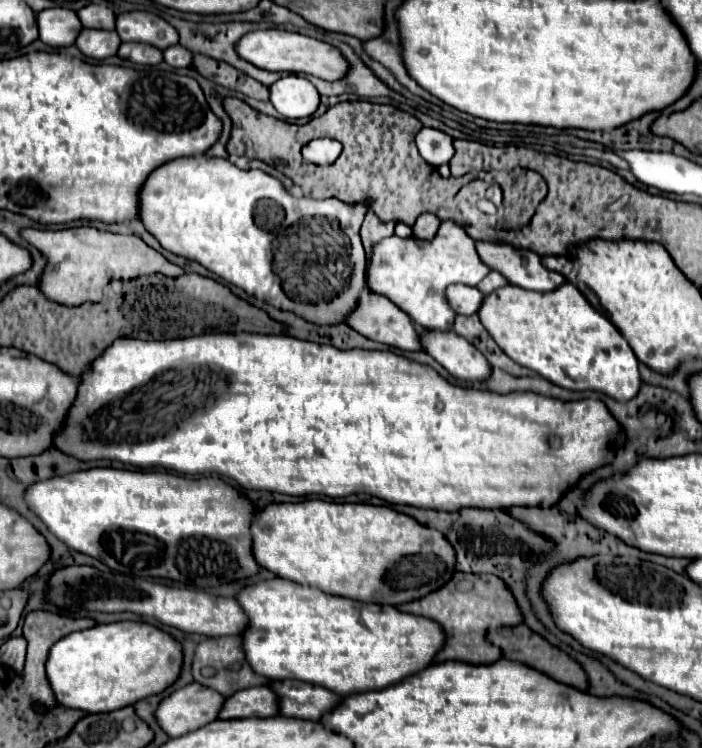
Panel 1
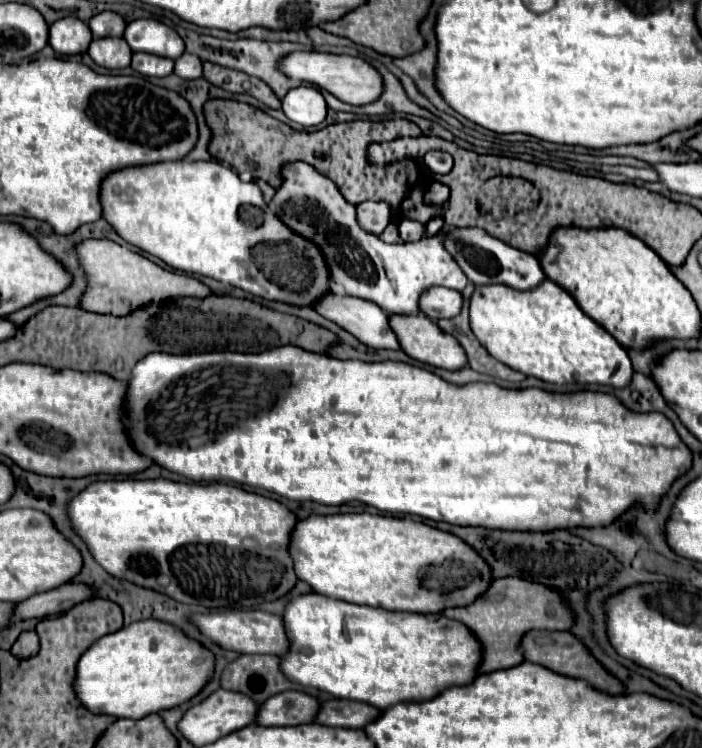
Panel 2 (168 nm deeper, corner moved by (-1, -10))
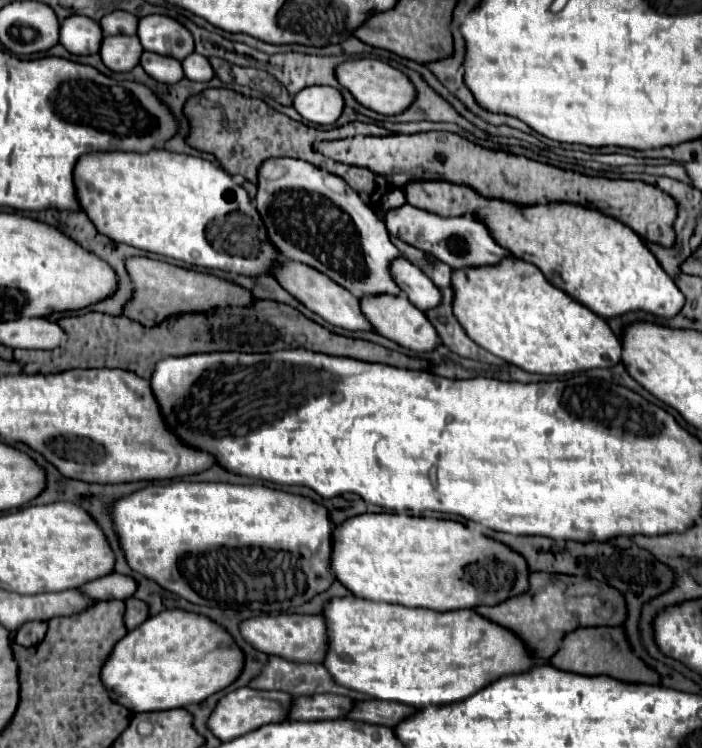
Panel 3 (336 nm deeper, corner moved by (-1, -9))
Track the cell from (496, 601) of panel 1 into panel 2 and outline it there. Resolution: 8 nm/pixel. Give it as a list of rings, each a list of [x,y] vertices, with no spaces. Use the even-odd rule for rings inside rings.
[[[499,578],[489,586],[489,590],[485,590],[485,594],[479,594],[473,604],[463,608],[447,608],[441,614],[463,622],[481,642],[479,674],[521,664],[523,654],[519,650],[519,640],[527,630],[569,630],[573,624],[571,614],[557,592],[541,584],[515,578]]]

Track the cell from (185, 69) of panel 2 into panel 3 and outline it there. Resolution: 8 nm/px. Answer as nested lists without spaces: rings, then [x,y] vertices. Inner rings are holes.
[[[191,53],[189,57],[183,59],[183,71],[185,71],[185,77],[191,81],[211,81],[215,75],[207,57],[199,53]]]

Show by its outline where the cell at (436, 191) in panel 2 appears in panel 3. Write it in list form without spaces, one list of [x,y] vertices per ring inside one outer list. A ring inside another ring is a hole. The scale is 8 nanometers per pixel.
[[[409,181],[403,193],[415,195],[415,207],[443,217],[475,215],[503,249],[537,265],[549,283],[601,317],[615,317],[633,309],[643,309],[657,317],[673,317],[685,301],[677,285],[661,271],[653,253],[647,251],[643,239],[597,209],[577,203],[515,205],[483,197],[467,185],[449,181]]]

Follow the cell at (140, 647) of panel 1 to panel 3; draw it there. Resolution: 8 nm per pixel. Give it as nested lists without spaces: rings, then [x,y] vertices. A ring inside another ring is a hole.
[[[169,609],[149,617],[137,629],[129,631],[109,657],[111,659],[105,661],[105,667],[101,669],[101,679],[105,687],[109,687],[109,697],[131,711],[177,709],[201,703],[213,693],[229,687],[245,667],[245,653],[221,623],[183,609]]]

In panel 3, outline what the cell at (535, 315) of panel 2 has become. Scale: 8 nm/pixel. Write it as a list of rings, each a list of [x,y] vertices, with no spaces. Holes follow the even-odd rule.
[[[507,257],[493,267],[455,269],[451,271],[451,287],[455,291],[453,315],[465,333],[483,349],[521,367],[523,371],[539,375],[565,375],[595,367],[611,367],[621,361],[621,343],[609,329],[607,321],[565,295],[565,291],[553,287],[535,265],[523,259]]]

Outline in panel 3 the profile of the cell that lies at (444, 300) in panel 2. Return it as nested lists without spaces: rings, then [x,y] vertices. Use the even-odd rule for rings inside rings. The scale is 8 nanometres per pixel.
[[[405,257],[393,259],[391,265],[389,265],[389,271],[391,271],[393,281],[397,283],[397,287],[421,311],[433,309],[441,301],[441,293],[433,285],[433,281],[409,259],[405,259]]]

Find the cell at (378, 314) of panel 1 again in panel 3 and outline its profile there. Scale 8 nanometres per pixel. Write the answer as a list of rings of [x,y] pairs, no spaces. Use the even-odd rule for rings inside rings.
[[[281,261],[279,267],[275,267],[275,269],[277,271],[273,271],[273,277],[279,281],[279,285],[285,291],[289,291],[295,299],[299,299],[309,311],[321,315],[325,321],[329,321],[333,325],[339,325],[343,329],[373,331],[373,327],[363,319],[363,315],[359,311],[359,299],[353,297],[349,291],[345,291],[345,287],[341,289],[337,283],[327,279],[327,275],[321,275],[313,267],[307,267],[303,263],[295,263],[295,261]]]

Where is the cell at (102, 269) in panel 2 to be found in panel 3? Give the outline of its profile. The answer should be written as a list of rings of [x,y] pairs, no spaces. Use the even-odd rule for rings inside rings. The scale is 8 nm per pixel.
[[[131,257],[131,259],[127,259],[125,267],[135,283],[135,297],[127,305],[125,315],[145,327],[155,327],[171,315],[211,313],[213,309],[221,309],[221,307],[233,307],[233,305],[249,307],[255,303],[255,297],[249,289],[239,287],[231,281],[225,281],[225,279],[209,275],[209,273],[183,269],[183,267],[147,259],[147,257]],[[169,301],[171,301],[171,305],[169,305]]]

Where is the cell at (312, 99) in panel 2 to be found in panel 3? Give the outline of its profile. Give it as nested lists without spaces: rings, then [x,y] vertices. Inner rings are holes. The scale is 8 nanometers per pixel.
[[[305,87],[295,95],[293,107],[315,125],[333,125],[341,117],[345,101],[335,87]]]

